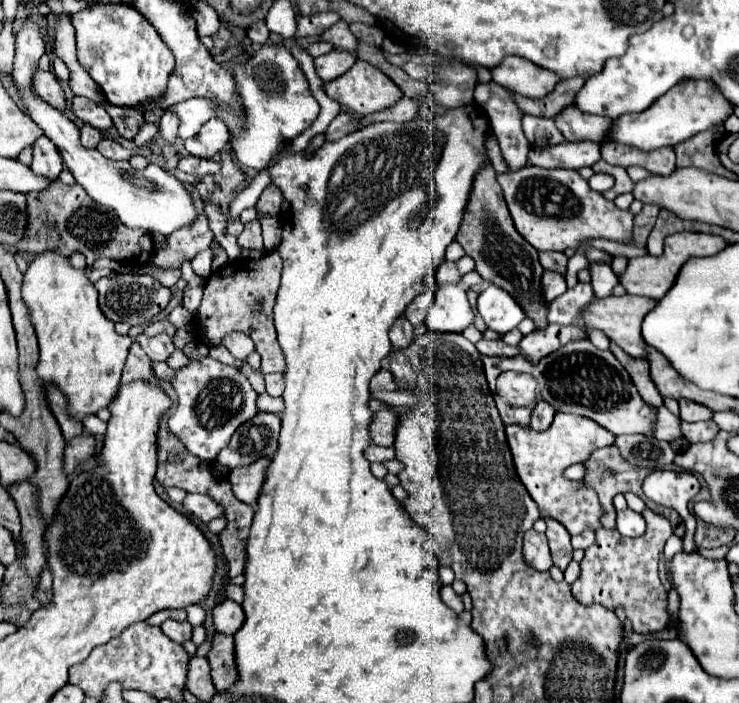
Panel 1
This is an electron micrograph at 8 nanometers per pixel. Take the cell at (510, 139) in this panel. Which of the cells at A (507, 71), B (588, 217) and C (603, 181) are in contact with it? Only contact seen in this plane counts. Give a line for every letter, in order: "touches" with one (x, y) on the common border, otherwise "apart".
A: touches (502, 86)
B: touches (519, 168)
C: apart

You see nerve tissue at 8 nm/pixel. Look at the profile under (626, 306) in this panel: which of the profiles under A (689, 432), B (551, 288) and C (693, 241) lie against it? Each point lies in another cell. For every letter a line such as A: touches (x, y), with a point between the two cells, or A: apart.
A: apart
B: apart
C: touches (642, 296)

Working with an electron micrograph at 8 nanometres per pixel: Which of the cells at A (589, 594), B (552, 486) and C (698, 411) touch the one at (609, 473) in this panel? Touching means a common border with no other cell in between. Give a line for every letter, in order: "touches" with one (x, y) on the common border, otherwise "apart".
A: touches (654, 511)
B: touches (598, 500)
C: apart

